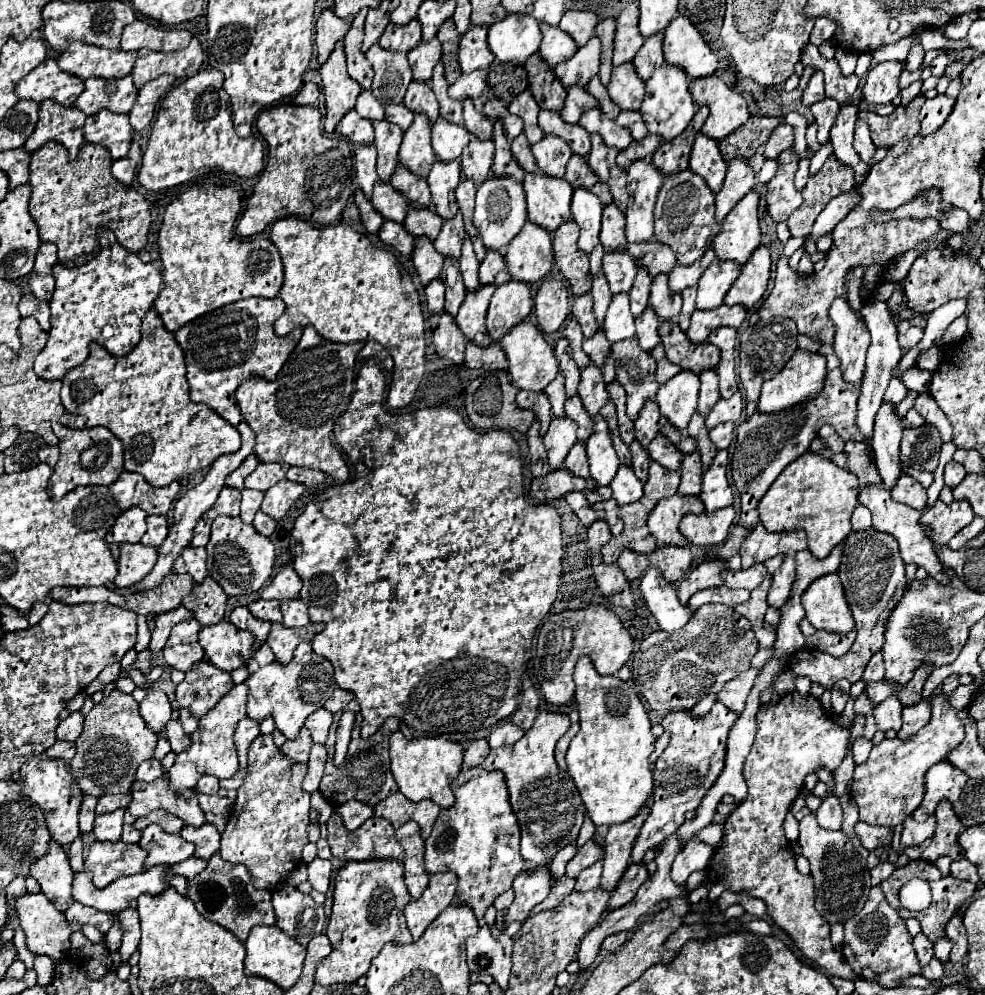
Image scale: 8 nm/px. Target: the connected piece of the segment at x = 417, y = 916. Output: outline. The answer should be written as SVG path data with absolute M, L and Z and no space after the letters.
M440 873L440 875L430 875L430 883L426 887L426 891L422 893L420 899L412 899L406 909L404 909L404 917L406 917L406 925L414 937L414 941L418 941L422 937L422 933L426 931L426 927L452 903L454 891L456 891L456 877L454 873Z

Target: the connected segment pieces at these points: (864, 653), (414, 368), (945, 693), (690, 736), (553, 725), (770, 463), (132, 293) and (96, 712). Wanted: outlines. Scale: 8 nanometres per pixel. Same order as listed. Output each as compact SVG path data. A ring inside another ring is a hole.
M874 527L848 535L848 539L844 541L844 553L838 571L858 631L852 649L842 657L832 657L814 649L802 649L796 651L788 661L788 669L794 677L804 675L812 683L820 683L824 689L830 689L840 679L856 683L862 677L870 657L882 649L884 625L908 585L908 579L904 575L904 561L898 553L898 541L894 541L894 537L890 537L888 533L878 533Z
M286 217L272 225L272 243L278 247L284 263L284 285L280 289L280 299L286 303L286 311L274 323L278 337L290 335L294 327L312 325L320 337L334 343L356 343L356 341L376 341L390 351L394 359L392 383L388 389L388 407L402 409L414 399L414 393L424 377L427 360L424 357L427 341L424 337L424 315L418 291L414 283L406 277L402 281L402 269L392 251L378 249L370 243L366 235L356 233L350 225L338 223L328 227L312 227L298 217Z
M950 675L942 683L940 695L932 699L932 719L926 727L922 727L910 739L884 739L882 743L872 747L868 761L856 767L850 795L860 807L860 821L868 825L888 825L894 829L898 823L910 817L914 809L918 809L924 797L926 771L934 763L944 761L950 751L956 749L958 743L962 743L964 737L964 725L958 717L958 709L954 709L948 701L952 691L958 689L958 677L960 675Z
M714 703L712 711L706 717L694 717L690 711L676 711L664 717L662 727L670 729L672 739L656 761L652 811L640 829L636 847L632 849L634 863L640 863L648 849L656 849L666 839L666 835L672 835L674 829L678 829L678 825L686 821L686 811L700 805L710 785L714 785L714 781L722 773L726 759L726 737L734 721L736 713L726 709L722 703Z
M540 711L534 725L524 733L524 737L518 743L490 751L490 755L482 763L482 769L502 771L504 777L506 777L506 785L508 785L508 793L510 793L510 805L514 809L514 815L516 815L518 825L520 825L520 835L522 835L520 853L532 865L548 865L560 849L564 849L566 845L572 845L578 839L580 827L584 823L586 811L584 811L584 803L580 799L580 793L578 793L572 777L566 771L562 771L556 765L556 759L554 759L556 741L568 731L568 727L570 727L570 721L568 721L566 715Z
M840 369L828 371L824 389L814 397L814 401L802 401L802 405L794 405L794 409L784 409L782 413L754 413L746 421L736 427L736 449L732 459L732 479L742 497L742 513L740 525L752 527L758 519L758 501L766 495L776 477L790 465L794 459L804 455L816 437L822 425L834 425L844 441L866 441L862 433L858 433L856 421L858 407L858 385L850 385Z
M106 227L98 231L98 239L100 239L100 253L96 253L96 257L86 265L82 267L66 267L60 263L54 265L56 289L50 301L52 329L48 333L46 347L40 351L34 363L34 373L44 381L56 381L56 379L60 381L70 369L82 365L90 353L88 345L92 341L98 341L103 346L107 339L112 338L112 351L108 352L114 357L124 357L126 353L130 353L130 349L134 349L134 345L138 345L140 341L140 323L160 293L160 285L162 285L160 269L156 269L152 263L142 263L138 255L126 251L116 241L114 233Z
M114 689L112 695L102 699L98 705L94 705L94 709L84 719L84 731L76 739L76 755L70 763L72 775L84 795L92 795L92 797L100 799L108 793L126 793L134 783L134 775L136 775L138 765L154 755L156 741L158 741L156 733L142 721L140 711L138 711L138 703L132 699L132 695L124 695L118 689Z

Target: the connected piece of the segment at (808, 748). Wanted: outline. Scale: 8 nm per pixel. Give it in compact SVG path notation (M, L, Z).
M796 689L792 693L782 695L776 703L764 703L758 711L758 733L756 741L752 745L752 751L744 764L744 775L748 783L748 797L730 813L730 817L724 823L724 837L722 843L716 847L712 861L710 861L710 875L714 881L724 881L726 887L732 891L748 891L750 895L762 899L768 909L768 917L786 931L794 945L814 963L824 967L828 975L838 975L844 979L856 979L856 973L846 965L846 959L842 953L836 953L830 943L830 925L826 925L824 917L816 913L814 907L814 879L810 875L802 875L796 869L794 863L794 849L790 841L784 837L782 821L786 813L790 811L790 805L804 789L804 777L808 773L828 769L834 771L850 749L850 729L840 727L836 721L832 721L826 711L822 709L822 703L812 693L798 693Z

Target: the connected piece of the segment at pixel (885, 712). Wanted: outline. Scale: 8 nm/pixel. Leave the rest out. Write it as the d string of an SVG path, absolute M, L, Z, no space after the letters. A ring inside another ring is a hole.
M892 695L886 701L878 703L874 709L874 719L880 731L888 731L888 729L898 731L902 727L902 703L898 701L898 697Z

